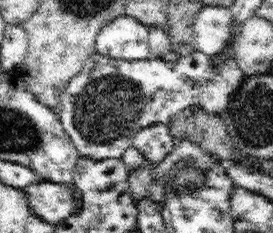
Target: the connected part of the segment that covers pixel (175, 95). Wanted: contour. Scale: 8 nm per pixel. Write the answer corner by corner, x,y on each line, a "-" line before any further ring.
199,51
176,62
155,58
116,60
96,53
88,58
84,69
68,81
60,96
58,116
80,157
97,161
120,159
132,145
136,132
157,123
168,124
180,111
198,108
214,114
224,112
245,78
233,57
216,67

